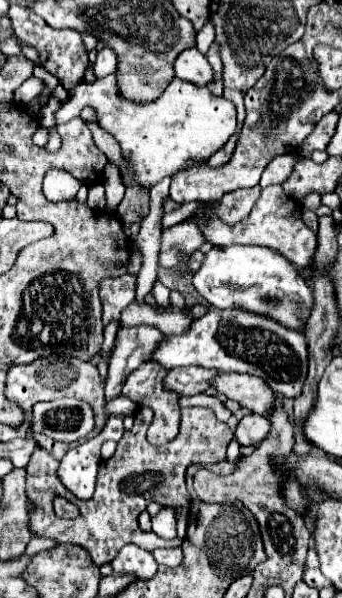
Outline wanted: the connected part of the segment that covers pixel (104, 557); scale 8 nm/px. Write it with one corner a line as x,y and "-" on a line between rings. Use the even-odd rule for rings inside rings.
141,406
137,410
135,426
129,432
123,434
123,438
117,444
115,454
107,462
101,462
99,474
97,474
97,488
95,488
93,498
89,498
89,500
79,500
77,496
73,496
73,492
69,492
61,484
57,477
57,469
60,462
54,459
45,449
38,447
26,466
26,493
37,504
37,510
31,514
31,530
37,536
49,536
49,538
55,538
57,542
63,542
63,544
79,544
79,546
83,546
85,550
89,550
89,554
91,554
91,558
93,558
93,562
97,566
101,566
105,562
111,562
117,556
117,552
125,544
129,544
129,542
139,544
145,550
181,546
183,540
178,537
173,540
163,540
155,533
147,533
141,530
139,524
137,524
137,516
143,512
143,508
147,508
149,502
157,502
157,504
163,504
163,506
173,506
171,502
175,502
175,506
189,508
191,498
189,498
189,492
185,488
185,470
187,470
187,466
193,464
193,462
209,464
209,462
225,460
225,452
227,452
227,446
229,446
229,442
233,438
233,432
231,432
231,428
225,422
217,420
217,416
213,414
211,408
183,408
181,410
181,430
179,430
177,438
173,438
171,442
167,442
163,446
151,446
147,442
147,438
145,438
145,432
147,432
153,416
154,412
151,408
-
55,496
69,498
81,510
79,518
75,518
75,520
61,520
61,518
57,518
55,512
53,512
53,504
51,504
51,500

